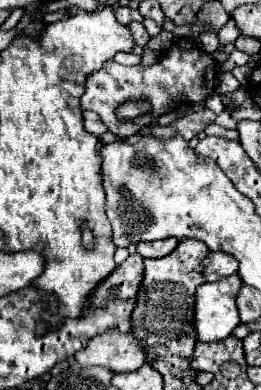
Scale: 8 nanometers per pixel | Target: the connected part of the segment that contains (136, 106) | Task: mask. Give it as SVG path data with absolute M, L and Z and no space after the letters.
M124 102L118 106L118 118L120 120L136 120L142 114L150 114L150 104L146 102Z

